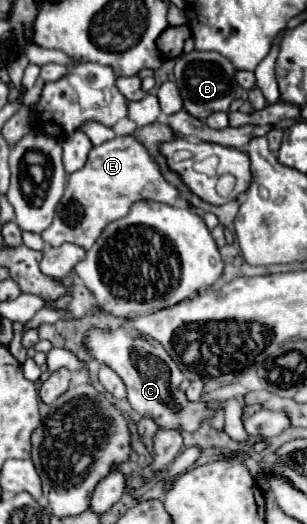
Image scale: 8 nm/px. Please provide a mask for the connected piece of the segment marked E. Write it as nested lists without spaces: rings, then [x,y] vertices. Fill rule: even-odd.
[[[116,136],[114,140],[94,146],[88,154],[86,166],[68,176],[64,196],[56,206],[54,222],[41,236],[50,246],[70,242],[88,250],[98,240],[102,230],[110,222],[124,218],[138,200],[156,200],[174,206],[182,198],[180,190],[164,180],[160,166],[152,160],[140,140],[134,136]]]

